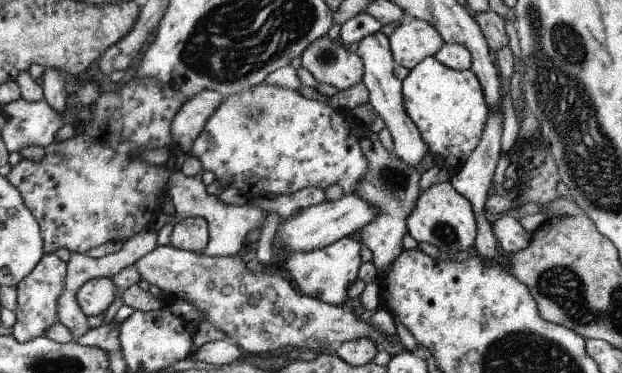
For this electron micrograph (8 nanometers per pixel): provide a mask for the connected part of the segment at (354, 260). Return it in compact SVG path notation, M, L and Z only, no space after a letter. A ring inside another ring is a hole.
M345 236L335 243L311 253L294 253L287 256L286 268L298 290L305 295L323 300L328 304L340 305L348 301L347 290L358 279L358 269L362 264L360 259L361 242Z

